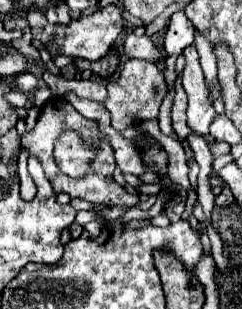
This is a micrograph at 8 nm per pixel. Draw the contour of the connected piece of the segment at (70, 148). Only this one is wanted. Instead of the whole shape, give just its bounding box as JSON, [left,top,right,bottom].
[55,130,93,176]

